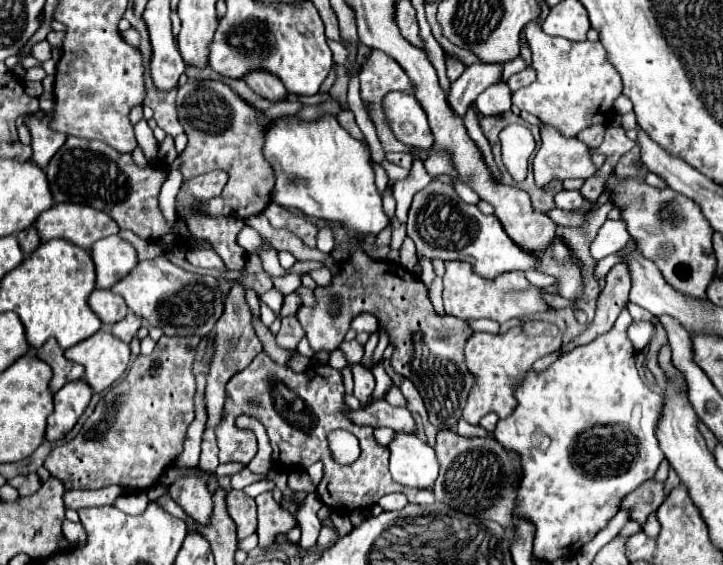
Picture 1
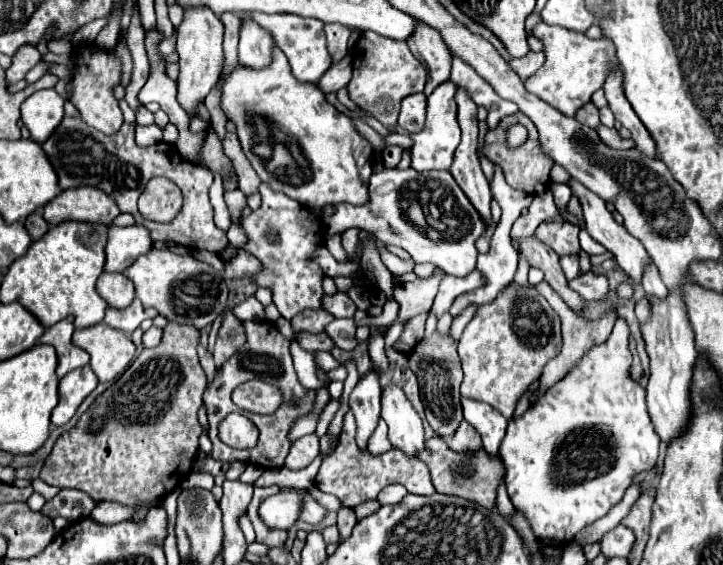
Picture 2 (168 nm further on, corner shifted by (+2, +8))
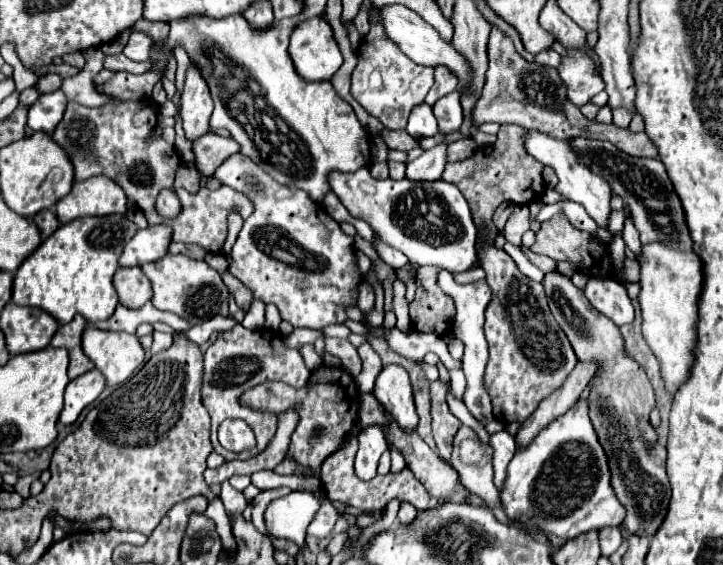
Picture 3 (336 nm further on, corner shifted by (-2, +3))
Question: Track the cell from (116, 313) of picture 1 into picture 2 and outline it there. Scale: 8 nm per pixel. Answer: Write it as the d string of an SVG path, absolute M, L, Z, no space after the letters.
M104 272L98 278L96 288L110 308L126 308L134 300L134 284L124 274Z

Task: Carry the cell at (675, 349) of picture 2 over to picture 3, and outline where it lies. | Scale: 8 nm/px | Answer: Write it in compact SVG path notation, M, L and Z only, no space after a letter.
M644 245L640 261L640 307L642 307L642 335L660 363L660 373L670 397L684 385L692 371L698 301L704 287L704 265L696 253L682 253L666 245Z

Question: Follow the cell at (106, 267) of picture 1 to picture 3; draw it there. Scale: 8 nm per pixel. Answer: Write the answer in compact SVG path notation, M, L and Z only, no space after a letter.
M154 225L140 229L122 249L118 259L120 267L140 267L150 261L158 261L166 255L170 245L170 227L168 225Z

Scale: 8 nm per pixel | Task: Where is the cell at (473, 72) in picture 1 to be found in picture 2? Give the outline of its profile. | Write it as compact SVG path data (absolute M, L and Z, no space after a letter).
M444 82L440 84L430 96L428 96L428 106L426 106L426 126L422 132L412 134L414 146L410 150L410 166L418 172L422 170L448 170L452 164L452 156L454 150L458 146L460 140L460 128L458 128L458 120L456 120L456 102L454 102L454 94L456 94L456 84L454 82Z

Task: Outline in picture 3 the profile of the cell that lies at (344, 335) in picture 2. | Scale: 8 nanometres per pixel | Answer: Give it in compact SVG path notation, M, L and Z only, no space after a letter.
M294 329L290 335L286 335L286 343L292 345L292 349L300 349L306 343L316 343L318 339L324 339L324 333L314 329Z

